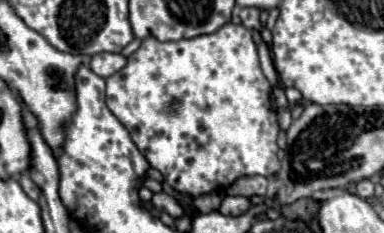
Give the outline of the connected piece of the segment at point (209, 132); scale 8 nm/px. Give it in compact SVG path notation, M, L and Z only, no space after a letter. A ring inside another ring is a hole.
M229 23L213 35L199 35L177 43L163 43L153 37L143 39L127 65L107 79L107 101L109 111L125 125L151 167L161 171L173 189L193 199L211 191L223 193L243 175L269 177L279 171L279 125L271 107L271 83L261 71L253 35L243 25Z

